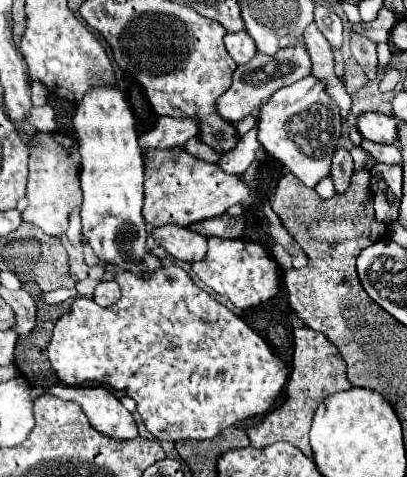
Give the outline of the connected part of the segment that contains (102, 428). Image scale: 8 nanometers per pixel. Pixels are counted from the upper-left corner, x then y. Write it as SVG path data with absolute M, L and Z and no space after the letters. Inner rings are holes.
M50 385L50 387L32 387L30 393L32 393L32 399L38 399L44 393L50 393L64 401L78 401L84 413L88 415L92 427L108 437L116 437L116 439L138 437L138 427L130 411L106 387Z

